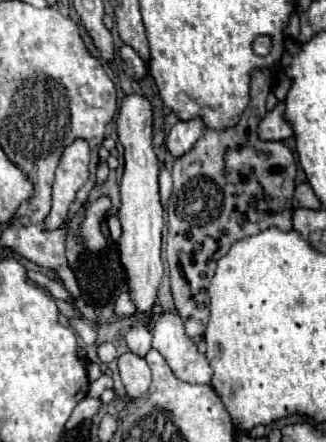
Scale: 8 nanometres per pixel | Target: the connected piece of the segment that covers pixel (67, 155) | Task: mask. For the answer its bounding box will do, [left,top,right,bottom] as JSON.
[45,139,89,231]

